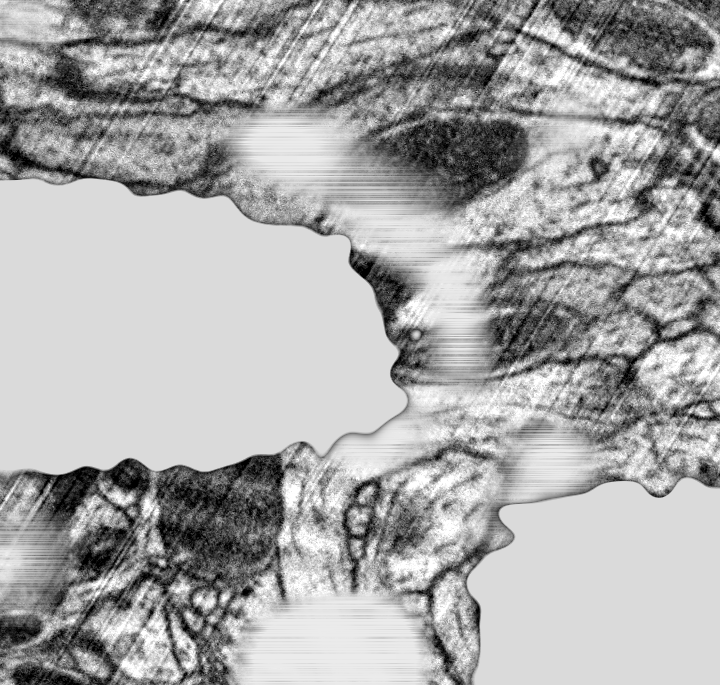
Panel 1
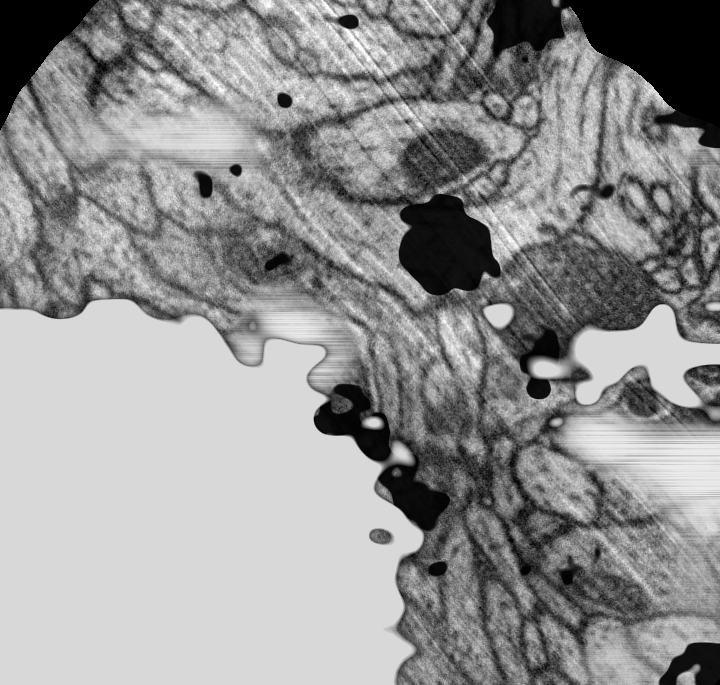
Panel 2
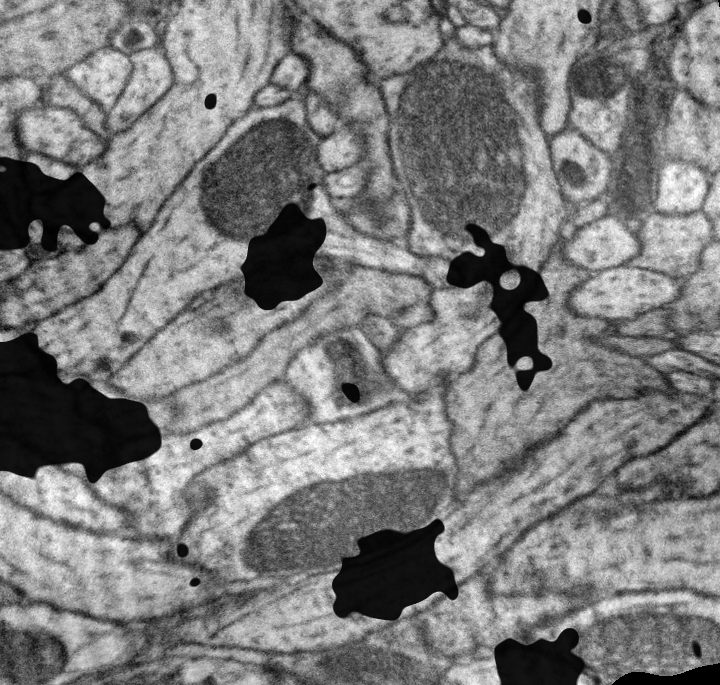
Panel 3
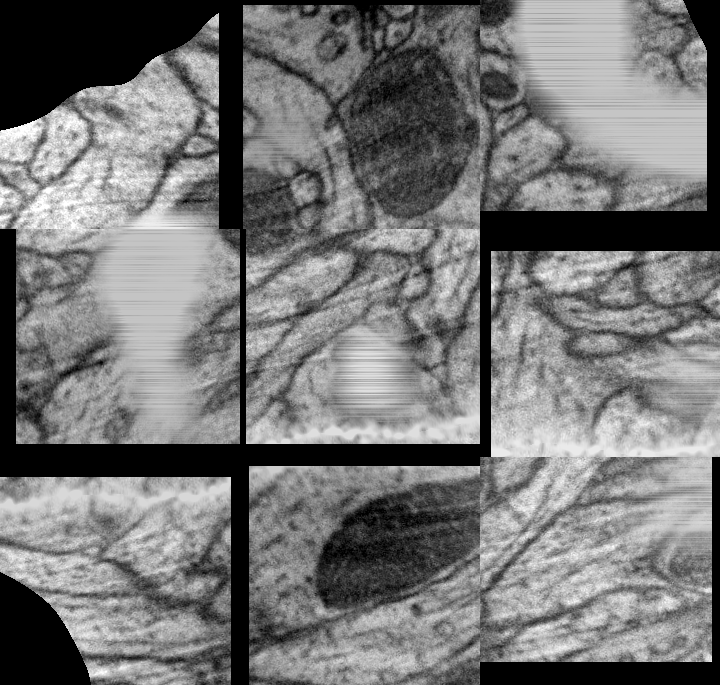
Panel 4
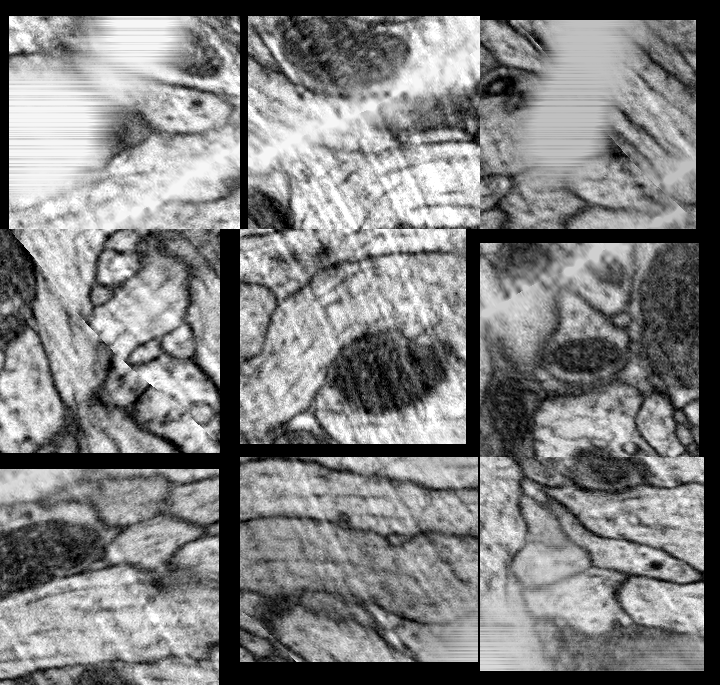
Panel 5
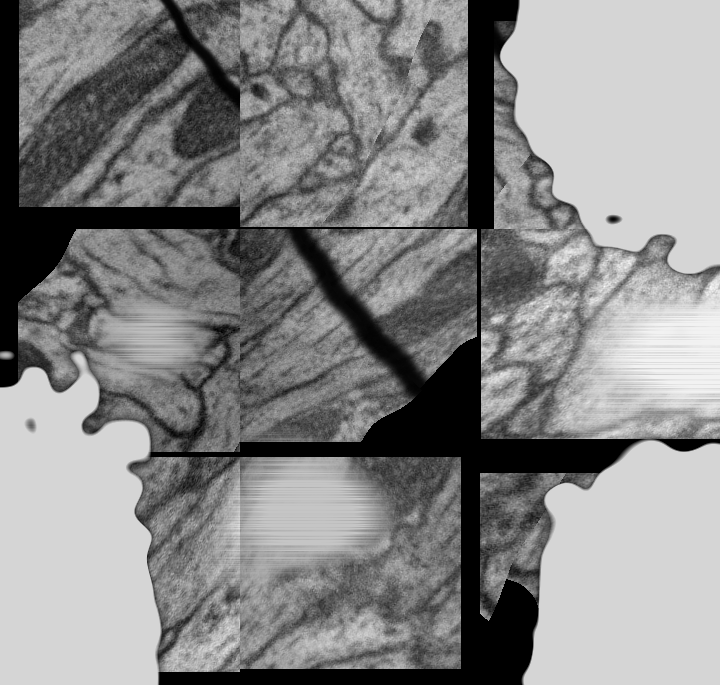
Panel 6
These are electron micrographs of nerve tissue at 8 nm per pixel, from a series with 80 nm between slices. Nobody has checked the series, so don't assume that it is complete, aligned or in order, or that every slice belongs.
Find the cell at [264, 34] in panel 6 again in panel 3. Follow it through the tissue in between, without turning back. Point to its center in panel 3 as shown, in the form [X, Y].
[105, 74]

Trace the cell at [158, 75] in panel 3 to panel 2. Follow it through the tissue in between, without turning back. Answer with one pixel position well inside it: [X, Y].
[436, 13]

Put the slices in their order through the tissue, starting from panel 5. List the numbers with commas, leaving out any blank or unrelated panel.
5, 6, 1, 2, 4, 3

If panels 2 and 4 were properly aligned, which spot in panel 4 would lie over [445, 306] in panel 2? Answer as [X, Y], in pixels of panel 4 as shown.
[385, 240]

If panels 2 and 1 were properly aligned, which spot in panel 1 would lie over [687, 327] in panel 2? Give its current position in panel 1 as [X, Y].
[150, 572]

